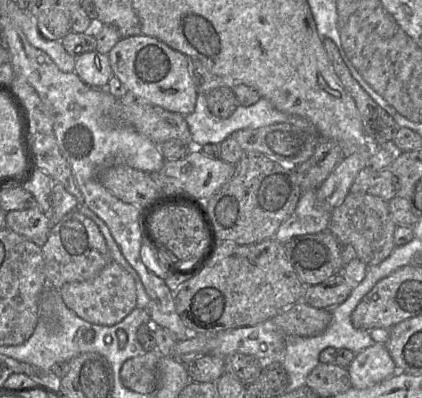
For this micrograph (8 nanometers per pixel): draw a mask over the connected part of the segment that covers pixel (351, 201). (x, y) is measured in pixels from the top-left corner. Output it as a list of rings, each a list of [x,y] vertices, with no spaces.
[[[352,191],[334,208],[328,226],[328,230],[340,242],[341,248],[343,245],[351,245],[357,253],[357,258],[368,267],[382,263],[391,255],[396,247],[394,243],[396,228],[388,202],[371,194]]]

